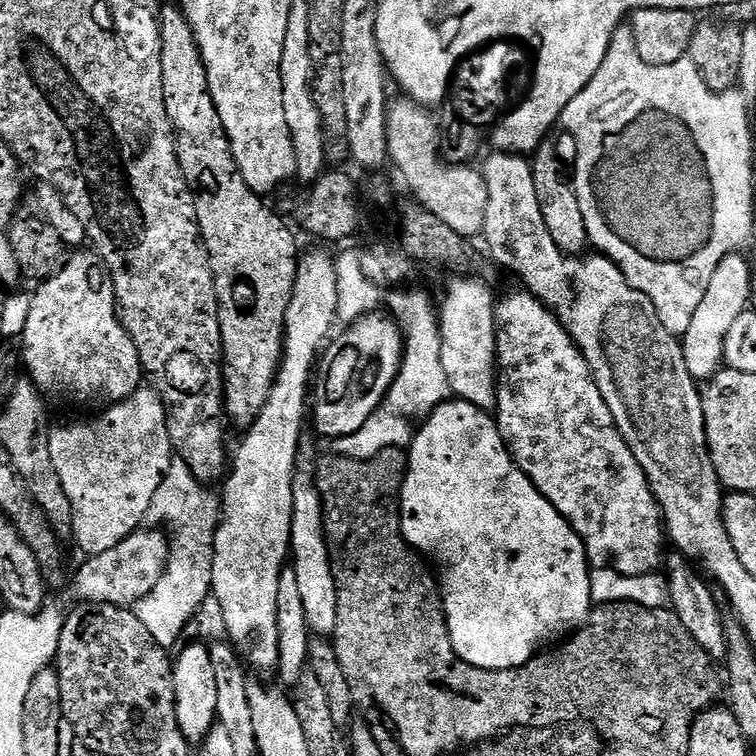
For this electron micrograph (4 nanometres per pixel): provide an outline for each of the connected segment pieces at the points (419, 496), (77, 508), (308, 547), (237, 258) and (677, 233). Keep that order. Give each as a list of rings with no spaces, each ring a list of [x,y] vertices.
[[[448,398],[433,409],[423,423],[425,424],[421,426],[420,433],[417,436],[415,433],[411,437],[406,448],[406,471],[404,483],[400,486],[398,501],[400,534],[409,548],[419,552],[421,557],[433,556],[437,566],[440,567],[438,591],[444,610],[444,621],[448,627],[452,648],[456,651],[456,657],[465,660],[470,667],[481,668],[484,672],[510,670],[533,663],[536,657],[549,646],[563,641],[579,630],[588,620],[588,614],[594,607],[590,590],[592,577],[584,544],[579,534],[568,525],[566,520],[561,518],[556,507],[532,485],[528,475],[516,466],[516,461],[512,459],[507,444],[500,436],[500,429],[497,428],[495,419],[485,409],[459,398]]]
[[[142,386],[133,396],[128,396],[125,400],[119,400],[116,404],[105,407],[101,412],[104,413],[101,416],[94,417],[93,420],[84,420],[81,424],[68,424],[65,428],[54,429],[53,432],[51,429],[46,436],[52,469],[55,470],[57,478],[60,479],[60,486],[72,507],[70,536],[76,539],[76,544],[84,551],[83,555],[85,557],[96,556],[102,554],[103,551],[118,546],[123,539],[141,527],[141,524],[148,515],[151,499],[154,498],[155,491],[158,490],[163,475],[166,474],[170,460],[174,455],[172,443],[170,442],[170,434],[168,433],[168,409],[164,407],[164,399],[156,393],[155,387],[149,386],[148,388],[148,386]]]
[[[297,475],[294,482],[290,572],[291,568],[296,575],[294,587],[300,595],[309,629],[317,637],[331,637],[338,622],[338,594],[336,579],[332,573],[332,558],[328,554],[328,544],[324,540],[324,508],[320,505],[320,491],[316,489],[315,479],[311,475]]]
[[[176,6],[159,9],[158,19],[164,105],[176,137],[176,157],[180,169],[184,171],[184,178],[192,189],[194,215],[200,225],[200,238],[204,241],[204,251],[208,254],[208,265],[216,283],[216,301],[220,307],[222,364],[226,369],[222,404],[226,409],[226,416],[234,423],[251,426],[270,394],[282,355],[284,319],[296,281],[296,236],[284,225],[283,218],[275,216],[260,201],[263,199],[253,193],[234,162],[212,95],[208,93],[208,75],[204,69],[204,59],[200,57],[200,48],[196,44],[188,19]]]
[[[619,29],[613,36],[594,78],[584,87],[582,94],[578,94],[578,98],[570,100],[570,104],[560,115],[562,128],[569,132],[573,142],[576,143],[574,187],[578,206],[582,210],[582,218],[586,222],[591,247],[597,253],[613,260],[623,270],[625,278],[632,286],[652,299],[652,304],[660,315],[660,321],[674,334],[682,334],[690,326],[690,318],[694,318],[694,310],[698,310],[700,297],[708,288],[708,277],[718,270],[723,260],[737,251],[736,247],[743,242],[744,235],[752,228],[752,132],[748,101],[738,90],[712,92],[697,79],[688,80],[687,74],[682,69],[681,65],[673,65],[671,69],[667,69],[643,62],[631,33],[627,29]]]

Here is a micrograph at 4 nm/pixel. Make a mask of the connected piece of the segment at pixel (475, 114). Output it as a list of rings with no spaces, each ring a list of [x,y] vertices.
[[[504,34],[502,42],[492,42],[490,52],[474,58],[472,64],[464,66],[454,78],[446,78],[448,89],[444,95],[443,107],[460,112],[459,119],[463,123],[495,125],[534,98],[539,68],[537,44],[526,38],[511,38]]]

